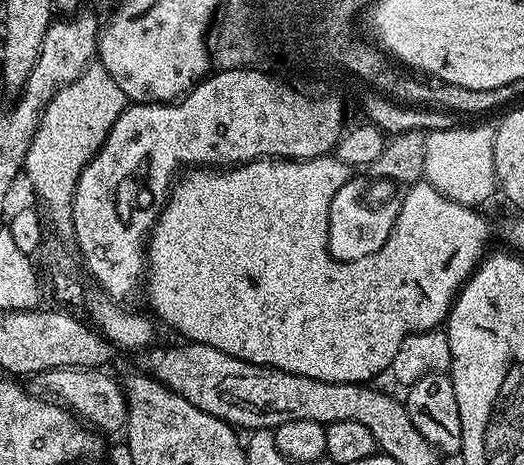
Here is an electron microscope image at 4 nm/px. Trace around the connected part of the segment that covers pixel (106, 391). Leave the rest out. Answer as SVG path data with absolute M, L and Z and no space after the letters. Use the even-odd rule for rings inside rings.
M59 368L36 375L36 389L48 396L59 406L73 411L82 422L102 435L124 431L129 420L129 409L122 383L108 374L108 369L98 368Z

